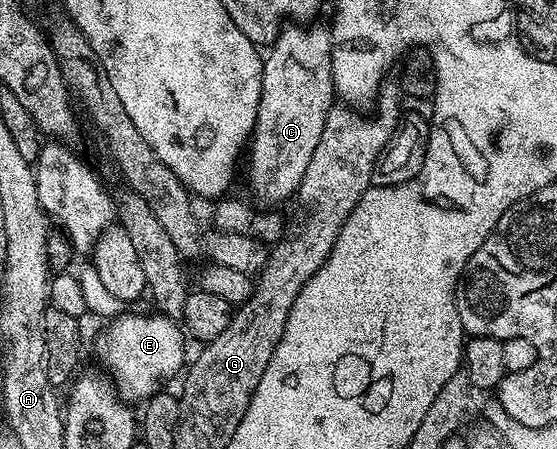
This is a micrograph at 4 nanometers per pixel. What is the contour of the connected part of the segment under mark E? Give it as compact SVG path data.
M159 312L153 314L121 316L95 340L95 354L107 368L106 373L113 379L116 391L126 403L139 404L154 396L164 385L161 383L182 371L187 360L187 338L182 327L172 317Z

